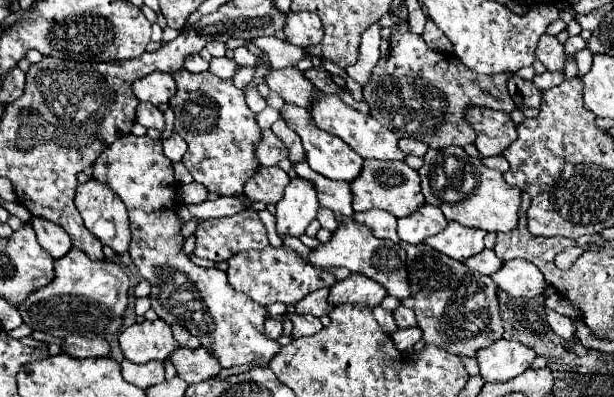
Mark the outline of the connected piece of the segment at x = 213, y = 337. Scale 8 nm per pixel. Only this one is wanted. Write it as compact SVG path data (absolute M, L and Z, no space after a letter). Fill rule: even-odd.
M127 134L115 140L93 164L93 176L111 186L113 192L119 194L123 204L129 212L129 226L131 226L131 258L137 270L145 280L151 282L151 308L157 316L165 322L177 322L185 326L193 336L197 336L207 350L211 350L223 368L255 364L255 366L269 366L273 356L281 350L281 346L267 338L263 332L263 324L267 320L267 310L247 298L245 294L233 290L227 282L227 274L217 268L201 268L189 260L189 256L181 250L183 236L181 236L181 222L175 218L177 210L177 182L173 178L171 160L161 150L161 140L151 140L149 136L133 136Z

